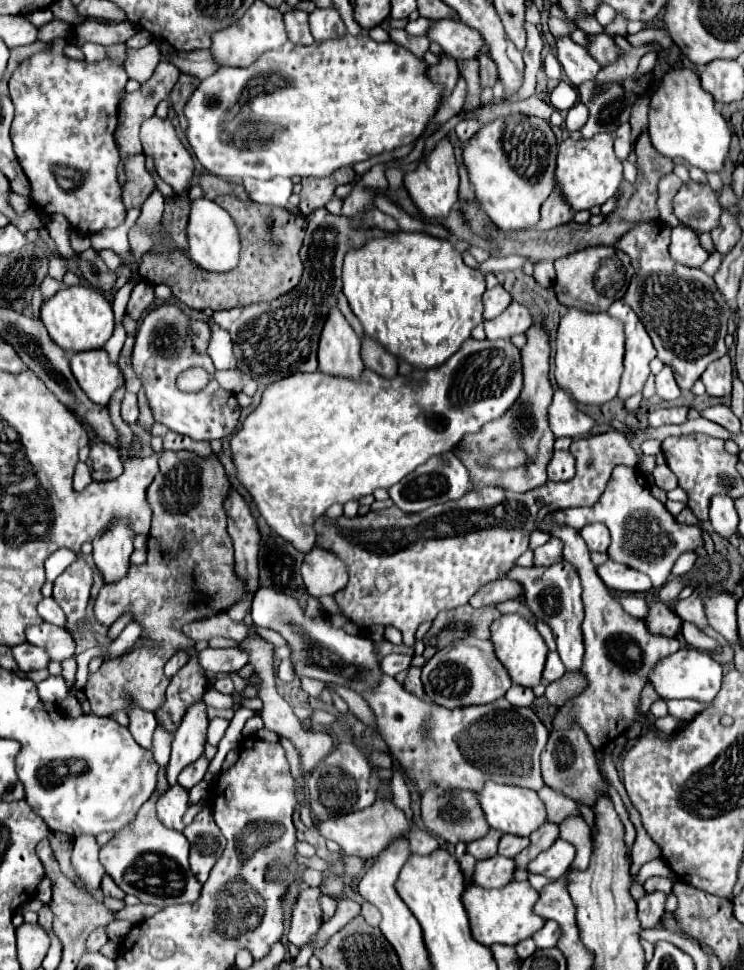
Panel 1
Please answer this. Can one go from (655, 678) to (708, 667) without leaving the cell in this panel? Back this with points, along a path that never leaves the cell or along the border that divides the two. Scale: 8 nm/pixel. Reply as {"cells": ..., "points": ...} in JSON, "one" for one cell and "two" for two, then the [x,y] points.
{"cells":"one","points":[[694,679]]}

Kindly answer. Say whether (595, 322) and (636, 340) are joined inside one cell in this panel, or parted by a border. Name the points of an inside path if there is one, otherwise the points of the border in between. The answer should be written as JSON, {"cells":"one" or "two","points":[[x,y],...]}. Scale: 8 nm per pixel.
{"cells":"two","points":[[607,312],[612,318],[617,318],[618,320],[624,322],[624,334],[626,337],[624,371],[621,377],[620,389],[616,398]]}

